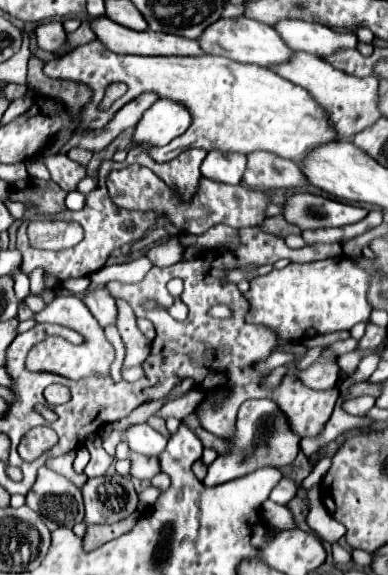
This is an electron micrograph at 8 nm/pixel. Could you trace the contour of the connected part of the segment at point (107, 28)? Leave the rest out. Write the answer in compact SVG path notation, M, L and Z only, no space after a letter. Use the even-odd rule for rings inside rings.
M106 16L94 18L92 28L96 38L104 42L106 48L118 54L138 54L138 56L204 56L198 40L184 36L162 34L162 32L136 32L112 22Z

